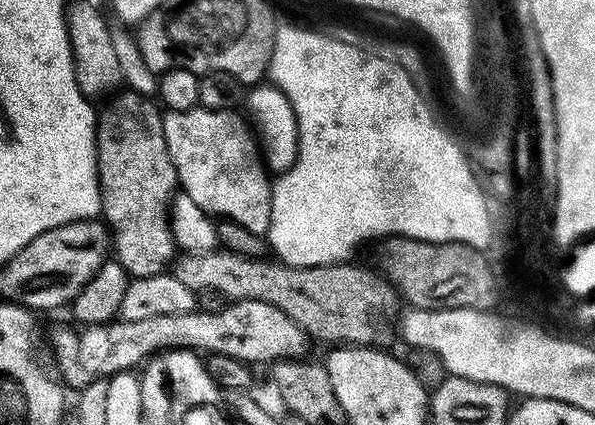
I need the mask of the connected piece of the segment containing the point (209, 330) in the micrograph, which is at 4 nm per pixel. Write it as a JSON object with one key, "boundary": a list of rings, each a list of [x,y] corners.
{"boundary":[[[255,299],[231,302],[222,311],[195,309],[182,314],[158,315],[158,323],[150,323],[150,318],[144,321],[146,335],[138,335],[138,339],[130,341],[126,347],[110,343],[104,353],[104,379],[116,372],[131,370],[148,356],[163,350],[191,349],[236,357],[245,363],[270,363],[280,359],[303,358],[310,345],[306,331],[298,323],[274,305]]]}

